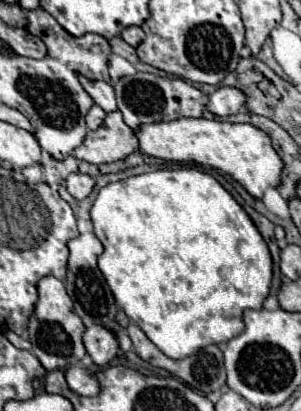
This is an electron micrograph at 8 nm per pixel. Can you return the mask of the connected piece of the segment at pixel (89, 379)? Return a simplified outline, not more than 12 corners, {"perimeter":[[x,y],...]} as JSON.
{"perimeter":[[72,365],[68,385],[78,395],[98,395],[94,371]]}

